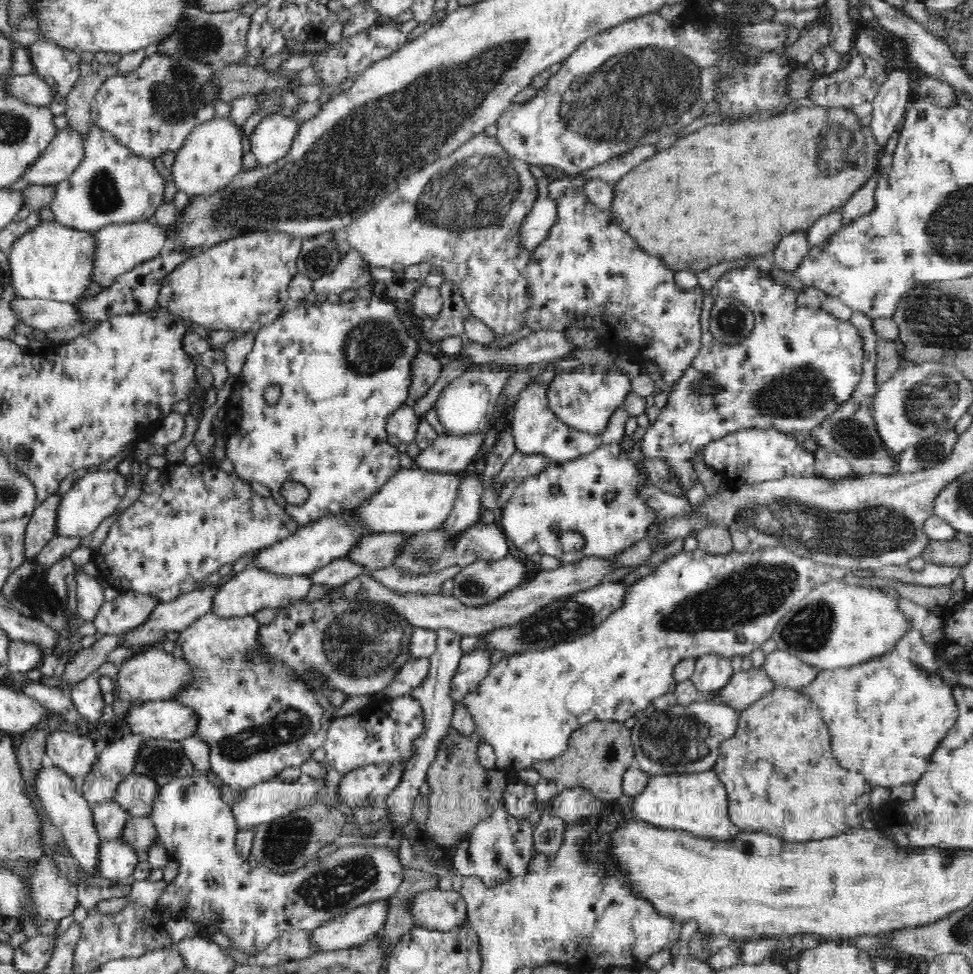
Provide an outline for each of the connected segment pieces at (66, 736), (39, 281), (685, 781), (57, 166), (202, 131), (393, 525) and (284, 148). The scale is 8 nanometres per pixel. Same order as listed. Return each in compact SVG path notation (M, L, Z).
M72 732L49 733L45 753L52 759L54 767L79 782L85 780L99 760L96 742L87 735Z
M44 221L25 236L14 242L8 259L12 270L14 291L19 297L50 299L76 304L84 292L95 283L99 241L94 232L69 228L58 221Z
M710 770L689 775L652 776L644 792L634 797L633 811L637 821L653 828L688 832L696 838L728 841L741 833L729 818L728 804L725 784L716 771Z
M72 128L59 130L44 154L30 166L22 180L32 185L58 185L68 180L86 154L84 138Z
M216 116L198 125L190 132L181 151L175 156L171 170L175 186L189 198L212 197L216 192L226 189L228 184L244 170L242 148L240 128L231 118Z
M418 467L400 469L393 478L366 504L350 511L360 517L370 532L427 532L443 528L458 498L465 476Z
M291 116L264 117L250 135L250 152L260 165L270 166L292 150L300 122Z

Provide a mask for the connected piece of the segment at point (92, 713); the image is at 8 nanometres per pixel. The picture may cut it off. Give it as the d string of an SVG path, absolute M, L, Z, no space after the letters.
M97 675L89 676L75 685L72 687L70 696L78 713L84 716L86 721L99 724L109 699L102 696L102 688L100 688Z

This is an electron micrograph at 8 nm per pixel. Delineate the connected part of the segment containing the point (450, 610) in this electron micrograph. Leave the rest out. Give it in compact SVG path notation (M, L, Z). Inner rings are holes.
M586 557L574 563L562 562L554 570L535 572L532 580L524 581L501 594L496 600L480 606L466 606L456 597L444 596L443 594L396 594L366 574L340 585L340 590L337 590L337 587L332 588L329 596L350 597L353 593L353 596L358 596L360 599L368 597L378 603L390 604L390 607L394 607L398 613L406 616L405 620L410 621L415 627L435 631L437 628L450 628L462 636L474 636L491 632L494 628L512 628L564 596L596 587L607 573L612 572L609 564L613 560L614 558L604 560L598 557Z

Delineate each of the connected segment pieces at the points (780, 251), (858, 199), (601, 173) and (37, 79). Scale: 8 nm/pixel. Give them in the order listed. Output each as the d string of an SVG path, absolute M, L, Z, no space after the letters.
M794 232L784 236L784 240L773 250L774 268L796 274L808 256L809 247L806 235L807 233Z
M878 166L878 171L857 190L850 198L850 201L841 209L840 220L842 220L842 227L852 225L858 218L866 216L874 208L874 189L877 184L877 178L881 175L881 166Z
M655 143L637 146L633 151L628 152L628 154L624 156L608 160L606 164L594 166L594 168L584 170L584 172L580 172L580 174L575 176L585 181L600 179L604 180L604 182L608 182L608 184L614 184L617 183L620 178L626 176L628 172L634 170L640 162L644 162L644 160L650 158L650 156L656 156L656 152L658 152L658 148L656 148Z
M36 72L10 76L9 88L18 99L39 107L48 107L58 98L55 89L48 86L44 78Z

